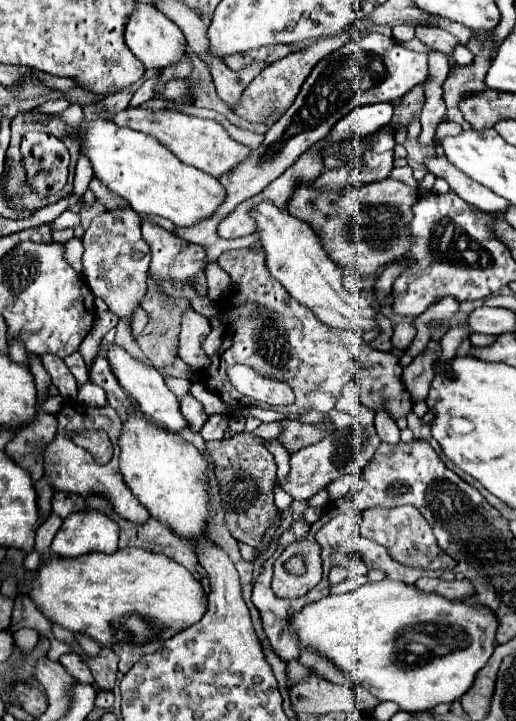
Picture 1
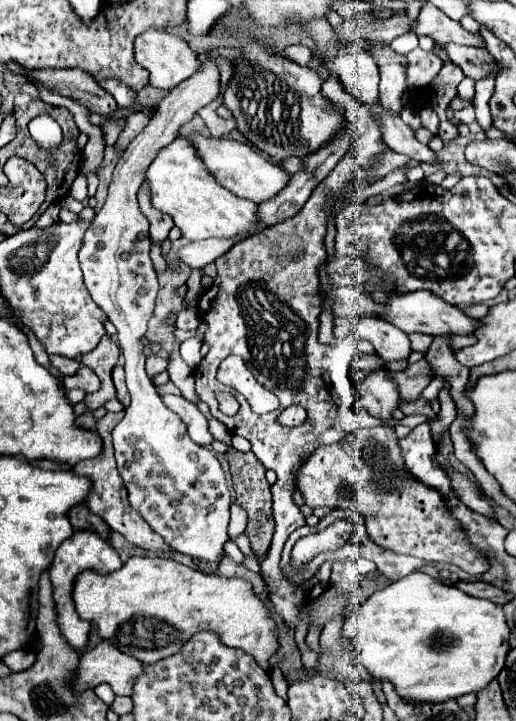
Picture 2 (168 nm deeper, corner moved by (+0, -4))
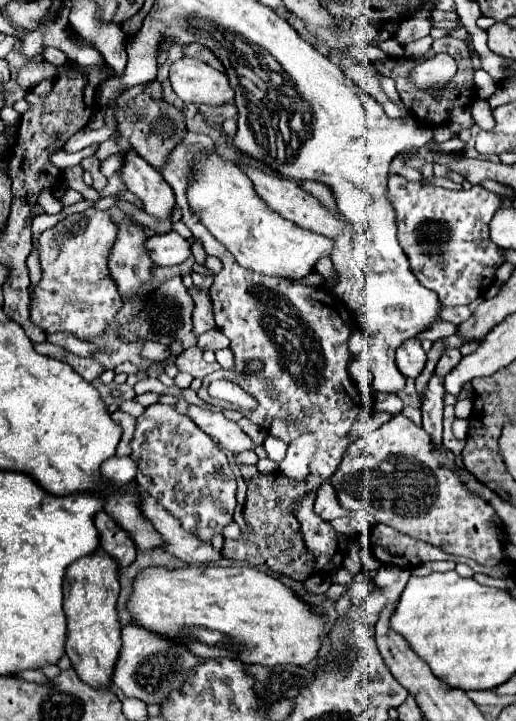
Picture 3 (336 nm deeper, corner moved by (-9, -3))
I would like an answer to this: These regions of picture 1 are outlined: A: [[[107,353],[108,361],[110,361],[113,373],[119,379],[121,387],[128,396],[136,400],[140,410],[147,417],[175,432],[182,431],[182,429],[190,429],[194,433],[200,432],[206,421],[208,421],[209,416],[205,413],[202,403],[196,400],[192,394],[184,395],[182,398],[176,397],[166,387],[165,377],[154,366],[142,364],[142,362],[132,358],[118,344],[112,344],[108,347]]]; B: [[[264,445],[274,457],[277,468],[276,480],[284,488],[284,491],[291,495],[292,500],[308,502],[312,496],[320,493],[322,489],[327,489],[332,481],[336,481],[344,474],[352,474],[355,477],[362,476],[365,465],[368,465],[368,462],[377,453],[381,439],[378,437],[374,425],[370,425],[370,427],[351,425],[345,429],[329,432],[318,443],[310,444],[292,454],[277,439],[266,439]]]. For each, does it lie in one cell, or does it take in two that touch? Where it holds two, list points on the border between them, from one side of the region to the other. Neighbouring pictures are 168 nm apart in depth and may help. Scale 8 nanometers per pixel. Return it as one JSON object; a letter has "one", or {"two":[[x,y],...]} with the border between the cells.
{"A":{"two":[[179,398],[179,408],[187,420],[189,428]]},"B":{"two":[[290,454],[288,475],[281,484]]}}

